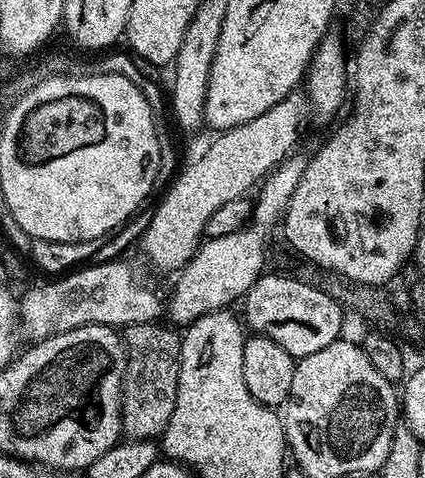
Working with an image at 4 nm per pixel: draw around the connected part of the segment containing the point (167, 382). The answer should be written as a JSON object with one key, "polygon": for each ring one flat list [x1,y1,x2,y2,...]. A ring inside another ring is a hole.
{"polygon":[[160,320,144,321,124,326,123,329,127,364,125,382,121,388,121,431,130,441,160,438,167,423,171,423,171,411,175,411,182,334,172,324,161,324]]}

